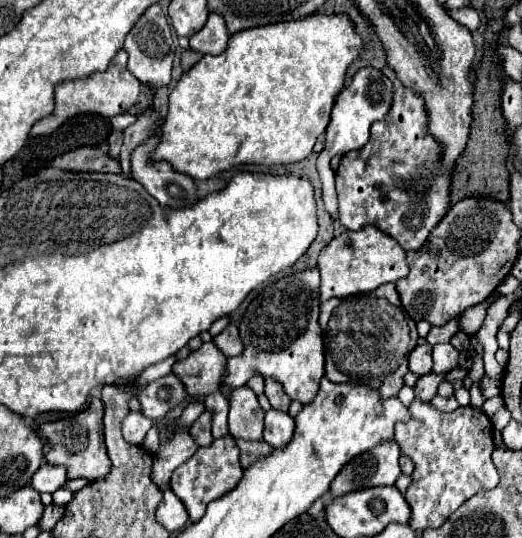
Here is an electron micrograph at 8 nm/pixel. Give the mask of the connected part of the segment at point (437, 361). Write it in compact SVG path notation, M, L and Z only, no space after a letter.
M450 342L434 346L434 372L446 372L458 366L458 350Z

